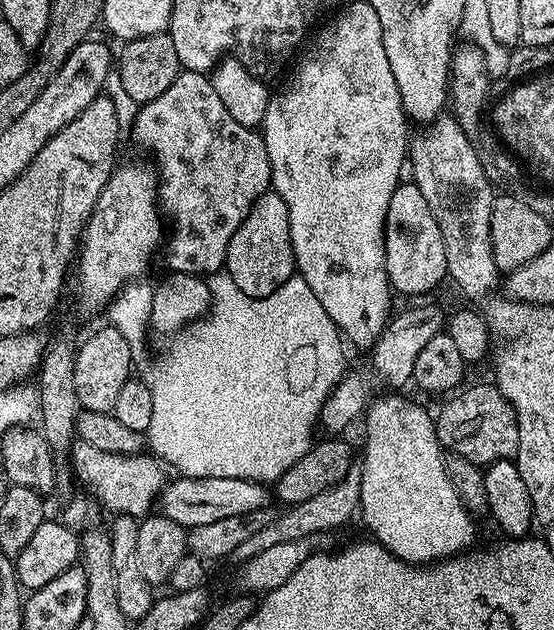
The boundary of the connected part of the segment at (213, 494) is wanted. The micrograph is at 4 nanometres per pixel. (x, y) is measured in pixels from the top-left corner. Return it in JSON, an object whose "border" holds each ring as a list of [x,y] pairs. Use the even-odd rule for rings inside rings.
{"border":[[[174,477],[163,487],[160,511],[176,525],[184,528],[209,525],[212,521],[224,521],[224,517],[240,517],[244,513],[267,510],[272,503],[272,491],[265,483],[253,483],[251,479],[236,477],[200,477],[187,479]]]}

